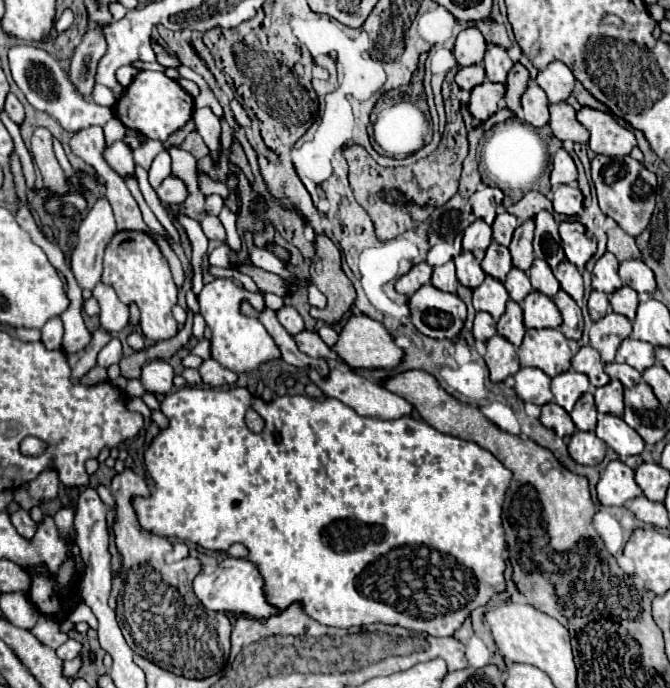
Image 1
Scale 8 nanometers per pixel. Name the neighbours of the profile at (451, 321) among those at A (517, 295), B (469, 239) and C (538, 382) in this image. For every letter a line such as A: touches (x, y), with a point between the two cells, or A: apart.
A: apart
B: apart
C: apart

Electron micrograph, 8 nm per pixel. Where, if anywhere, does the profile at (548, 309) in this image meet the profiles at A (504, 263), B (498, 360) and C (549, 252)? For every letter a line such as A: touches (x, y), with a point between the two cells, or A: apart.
A: apart
B: apart
C: apart

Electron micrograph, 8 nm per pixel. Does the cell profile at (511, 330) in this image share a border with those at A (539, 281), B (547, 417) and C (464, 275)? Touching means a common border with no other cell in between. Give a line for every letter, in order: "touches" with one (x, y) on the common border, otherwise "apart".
A: apart
B: apart
C: apart

